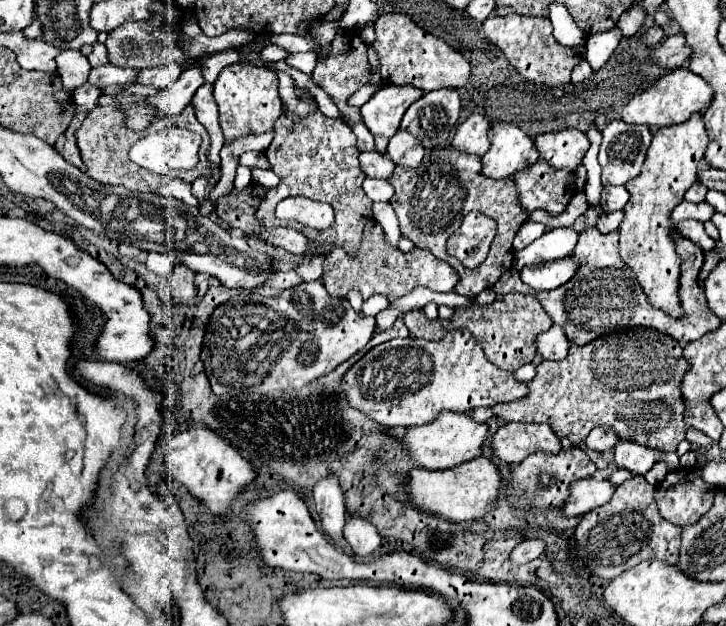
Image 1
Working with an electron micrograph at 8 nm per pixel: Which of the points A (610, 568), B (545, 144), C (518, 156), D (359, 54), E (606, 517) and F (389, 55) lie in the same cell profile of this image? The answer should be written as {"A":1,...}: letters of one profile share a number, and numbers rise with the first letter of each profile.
{"A":1,"B":2,"C":3,"D":4,"E":1,"F":5}

